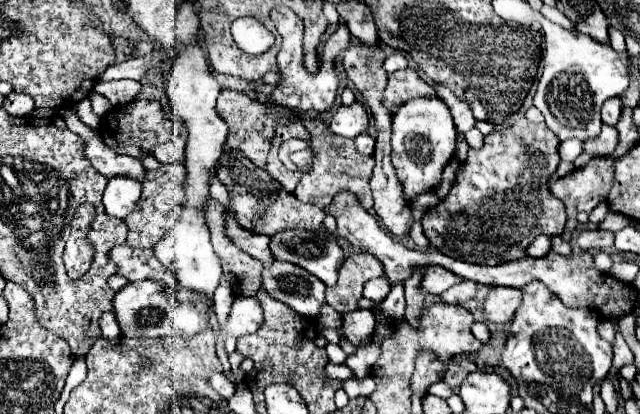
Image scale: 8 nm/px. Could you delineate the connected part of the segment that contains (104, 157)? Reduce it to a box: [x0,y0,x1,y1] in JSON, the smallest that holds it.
[64,107,146,181]

